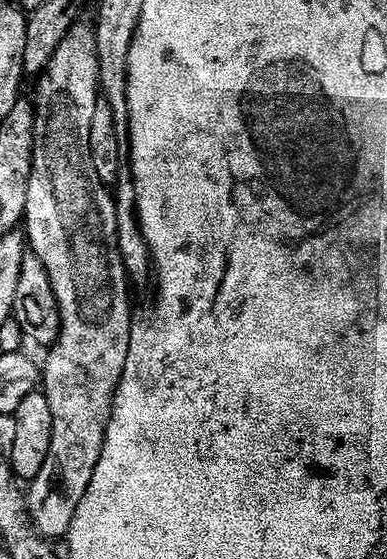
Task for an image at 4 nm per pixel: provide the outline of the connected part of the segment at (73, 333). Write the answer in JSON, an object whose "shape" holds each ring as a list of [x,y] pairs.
{"shape":[[[83,21],[74,25],[65,35],[65,39],[55,49],[53,56],[41,72],[37,83],[37,99],[35,106],[37,109],[37,120],[35,121],[35,153],[33,154],[33,168],[31,169],[31,185],[27,189],[27,209],[23,220],[23,231],[27,236],[28,246],[32,254],[37,255],[47,265],[47,273],[51,277],[51,285],[55,289],[55,297],[59,301],[59,313],[61,314],[61,332],[57,342],[48,348],[49,355],[43,359],[43,392],[54,418],[54,437],[51,441],[50,455],[39,473],[35,476],[27,487],[29,497],[29,514],[33,516],[33,525],[43,538],[50,541],[64,540],[68,536],[75,513],[91,485],[91,477],[95,473],[95,465],[99,465],[99,457],[103,453],[105,444],[105,434],[109,428],[109,418],[113,416],[113,398],[117,395],[117,385],[123,375],[123,369],[127,363],[127,353],[131,345],[131,333],[135,316],[129,312],[129,287],[130,280],[125,273],[125,266],[121,260],[121,250],[117,247],[117,200],[114,192],[100,179],[91,161],[91,121],[95,116],[95,105],[99,98],[99,84],[101,74],[99,73],[99,61],[97,60],[97,32],[92,26],[89,27]]]}

